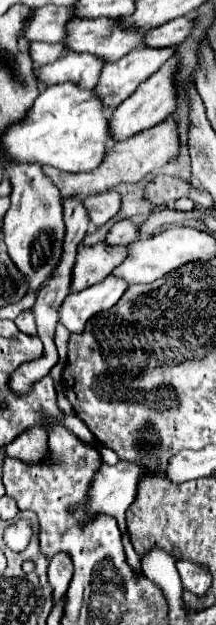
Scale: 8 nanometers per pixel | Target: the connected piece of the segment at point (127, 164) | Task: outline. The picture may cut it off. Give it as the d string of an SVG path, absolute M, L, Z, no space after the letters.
M167 117L165 121L153 125L147 131L141 131L139 135L133 135L131 139L115 143L111 147L111 151L107 153L107 159L93 171L67 173L67 171L61 171L61 169L55 169L55 167L45 167L45 175L49 175L55 181L55 185L61 189L63 197L71 197L71 195L87 197L91 193L109 191L117 183L139 183L147 173L151 173L155 169L161 169L163 165L167 165L177 155L179 155L177 123L175 123L173 117Z

